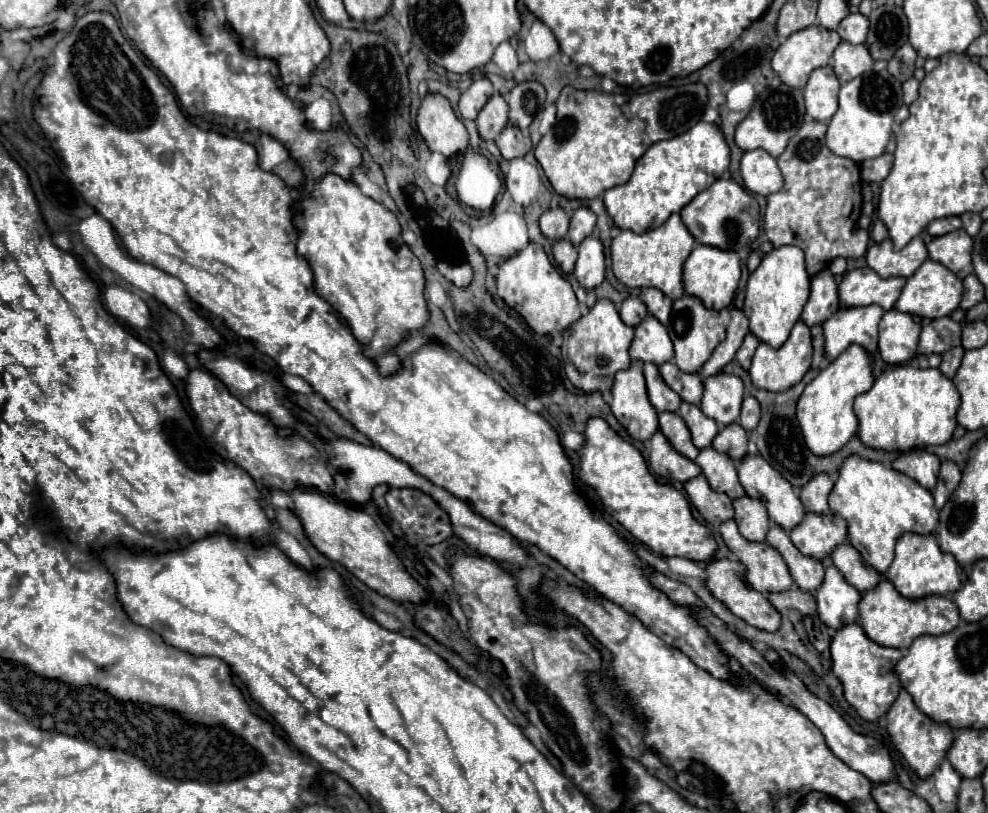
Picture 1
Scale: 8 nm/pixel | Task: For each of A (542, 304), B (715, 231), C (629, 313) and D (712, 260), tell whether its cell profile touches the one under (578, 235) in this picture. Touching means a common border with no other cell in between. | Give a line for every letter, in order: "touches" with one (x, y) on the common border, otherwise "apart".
A: apart
B: apart
C: apart
D: apart

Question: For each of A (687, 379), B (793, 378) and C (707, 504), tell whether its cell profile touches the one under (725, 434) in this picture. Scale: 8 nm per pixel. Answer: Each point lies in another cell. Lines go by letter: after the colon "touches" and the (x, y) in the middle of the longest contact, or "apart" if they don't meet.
A: apart
B: apart
C: apart

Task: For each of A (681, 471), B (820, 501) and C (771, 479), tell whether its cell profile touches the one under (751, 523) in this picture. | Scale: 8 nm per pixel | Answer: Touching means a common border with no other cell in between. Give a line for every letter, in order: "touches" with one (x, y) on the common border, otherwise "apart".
A: apart
B: apart
C: touches (763, 505)

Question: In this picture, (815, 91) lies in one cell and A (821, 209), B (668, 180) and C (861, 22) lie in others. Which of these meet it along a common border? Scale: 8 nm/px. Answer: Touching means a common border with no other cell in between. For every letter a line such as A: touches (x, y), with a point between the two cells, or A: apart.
A: touches (817, 119)
B: apart
C: apart

